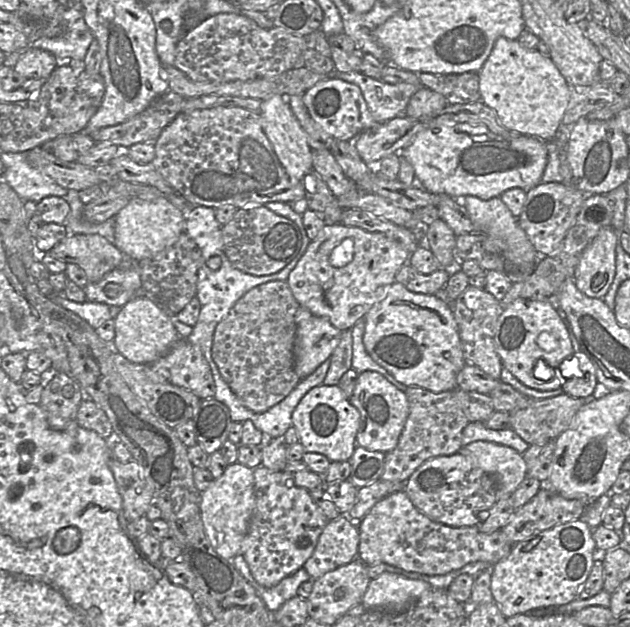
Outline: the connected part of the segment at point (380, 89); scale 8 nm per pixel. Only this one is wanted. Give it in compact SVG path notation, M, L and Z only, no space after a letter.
M360 72L333 73L339 79L358 86L369 112L377 123L404 116L410 97L418 90L413 84L389 84Z

